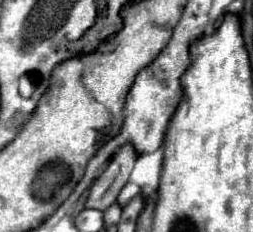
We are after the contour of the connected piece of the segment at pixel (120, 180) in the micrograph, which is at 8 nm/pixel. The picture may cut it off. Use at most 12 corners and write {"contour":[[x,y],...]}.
{"contour":[[124,145],[92,183],[84,207],[108,209],[136,159]]}

